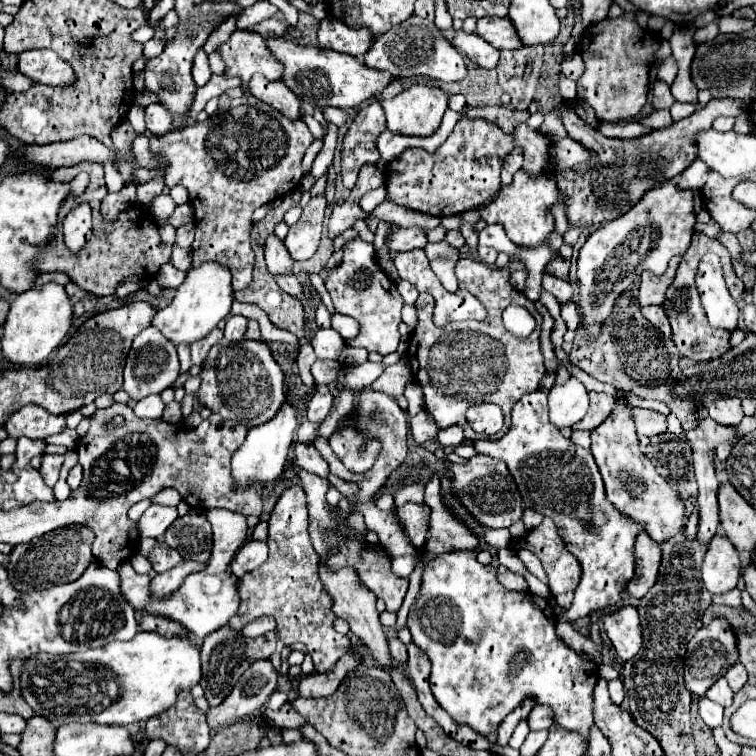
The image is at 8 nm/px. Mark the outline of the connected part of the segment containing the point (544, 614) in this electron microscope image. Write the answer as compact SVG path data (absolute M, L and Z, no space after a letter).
M477 545L475 549L459 549L459 551L453 551L453 553L443 553L439 555L437 559L425 559L425 569L423 569L423 579L421 579L421 589L419 589L419 595L415 599L415 603L411 605L411 611L409 611L409 631L413 635L413 643L417 647L421 647L425 651L425 655L429 657L431 661L431 691L437 699L437 703L453 717L453 721L457 725L469 725L475 733L483 735L483 737L495 737L497 733L497 727L499 723L511 713L515 711L517 707L521 707L527 699L533 699L537 705L547 705L551 707L553 711L553 723L563 727L563 729L569 729L573 733L579 733L585 741L589 741L589 733L591 733L591 727L595 725L595 717L593 717L593 687L599 679L599 665L589 665L589 661L585 657L581 657L579 653L575 653L571 647L567 647L557 635L555 635L555 623L557 623L557 617L555 617L555 611L553 611L553 605L543 597L537 597L537 595L531 595L531 593L519 593L519 591L509 591L505 589L497 577L495 577L495 567L493 565L481 565L477 561L477 553L479 553L481 545Z

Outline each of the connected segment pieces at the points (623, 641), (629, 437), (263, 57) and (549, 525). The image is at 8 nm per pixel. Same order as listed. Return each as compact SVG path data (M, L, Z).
M625 605L625 607L619 607L617 611L605 615L603 627L605 627L605 633L611 639L615 651L619 653L619 657L623 661L637 655L637 651L641 649L641 643L643 643L643 635L641 635L639 615L637 615L635 607Z
M617 397L617 403L619 405L613 409L613 413L595 431L591 431L591 453L601 471L607 499L625 517L645 525L645 533L651 535L653 541L661 543L681 529L685 523L685 507L679 499L679 493L667 485L667 481L655 471L653 463L645 457L645 453L641 453L627 401Z
M255 31L231 33L231 37L219 47L219 53L225 61L223 77L239 77L245 95L249 95L247 81L251 81L255 73L261 73L269 81L281 79L283 65L271 57L263 37Z
M545 517L539 527L529 529L529 533L523 539L519 539L517 545L533 551L539 557L539 561L541 561L547 577L549 577L549 589L551 589L551 593L555 597L555 603L561 605L563 609L569 609L569 605L573 601L573 593L575 593L575 589L579 585L581 565L579 565L579 561L575 561L575 557L571 555L571 551L567 549L567 545L563 545L563 539L559 537L559 533L557 533L555 523L551 521L551 517Z

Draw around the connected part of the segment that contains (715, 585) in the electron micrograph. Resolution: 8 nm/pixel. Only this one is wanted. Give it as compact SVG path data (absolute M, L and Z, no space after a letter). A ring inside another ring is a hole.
M715 535L709 543L701 573L709 593L727 593L739 579L739 553L727 535Z

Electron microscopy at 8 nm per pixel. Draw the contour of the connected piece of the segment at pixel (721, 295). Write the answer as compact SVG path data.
M707 253L703 256L699 262L695 283L699 287L703 309L709 317L711 327L733 333L739 321L739 307L727 291L721 262L716 254Z

